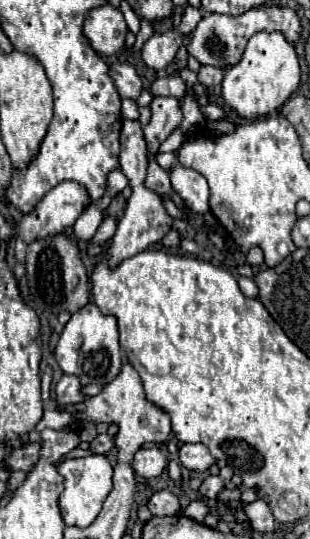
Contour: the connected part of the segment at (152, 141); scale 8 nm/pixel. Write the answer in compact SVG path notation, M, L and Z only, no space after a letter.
M154 97L154 101L150 103L150 109L152 109L152 119L148 125L142 127L144 141L148 147L148 157L158 153L158 147L162 145L162 141L182 121L182 109L176 97Z

